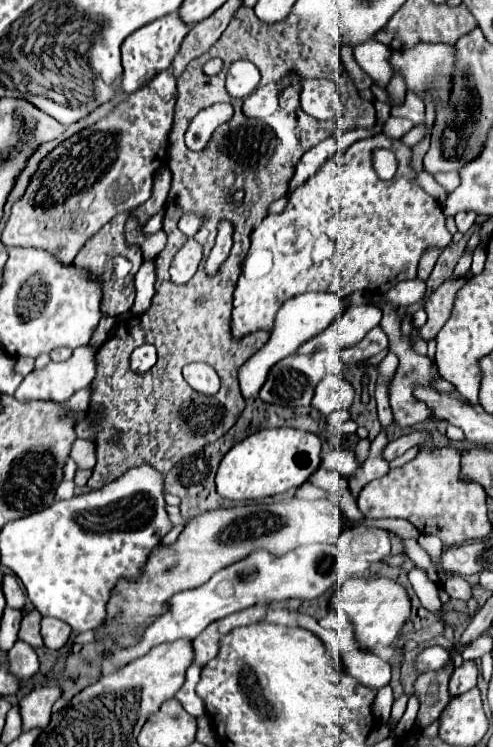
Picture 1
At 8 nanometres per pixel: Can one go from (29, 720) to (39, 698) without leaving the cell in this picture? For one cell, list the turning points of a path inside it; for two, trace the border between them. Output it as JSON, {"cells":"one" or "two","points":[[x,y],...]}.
{"cells":"one","points":[[27,708]]}

